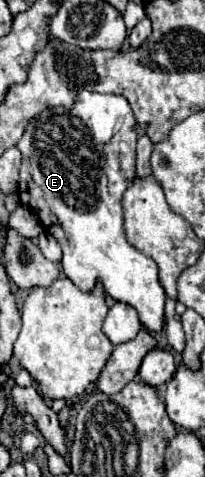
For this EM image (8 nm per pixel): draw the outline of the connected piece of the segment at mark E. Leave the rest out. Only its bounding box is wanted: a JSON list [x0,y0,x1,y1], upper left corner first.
[18,90,166,332]

